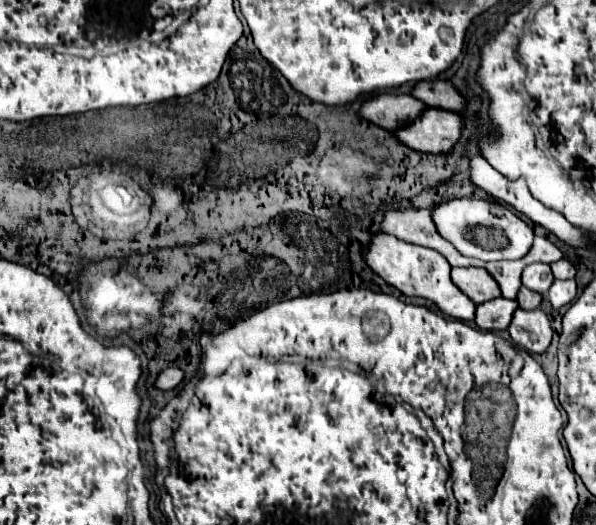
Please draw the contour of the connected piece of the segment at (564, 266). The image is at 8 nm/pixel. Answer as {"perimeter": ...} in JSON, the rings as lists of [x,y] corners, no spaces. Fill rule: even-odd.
{"perimeter":[[[558,260],[558,262],[552,262],[552,264],[550,264],[550,268],[552,268],[554,278],[560,278],[560,280],[574,278],[574,274],[576,274],[574,266],[572,266],[568,260]]]}

